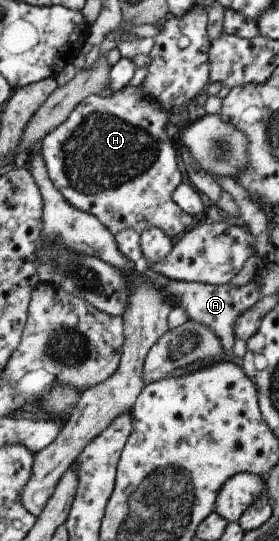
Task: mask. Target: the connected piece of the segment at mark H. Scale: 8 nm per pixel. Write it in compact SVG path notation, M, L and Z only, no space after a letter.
M124 84L110 95L87 95L80 100L67 118L45 134L39 142L39 154L47 170L53 188L63 200L87 214L93 215L113 236L121 230L143 232L149 228L159 228L165 236L175 240L197 221L181 210L171 198L177 185L185 177L177 168L177 147L167 127L168 110L155 100L151 100L141 84Z

